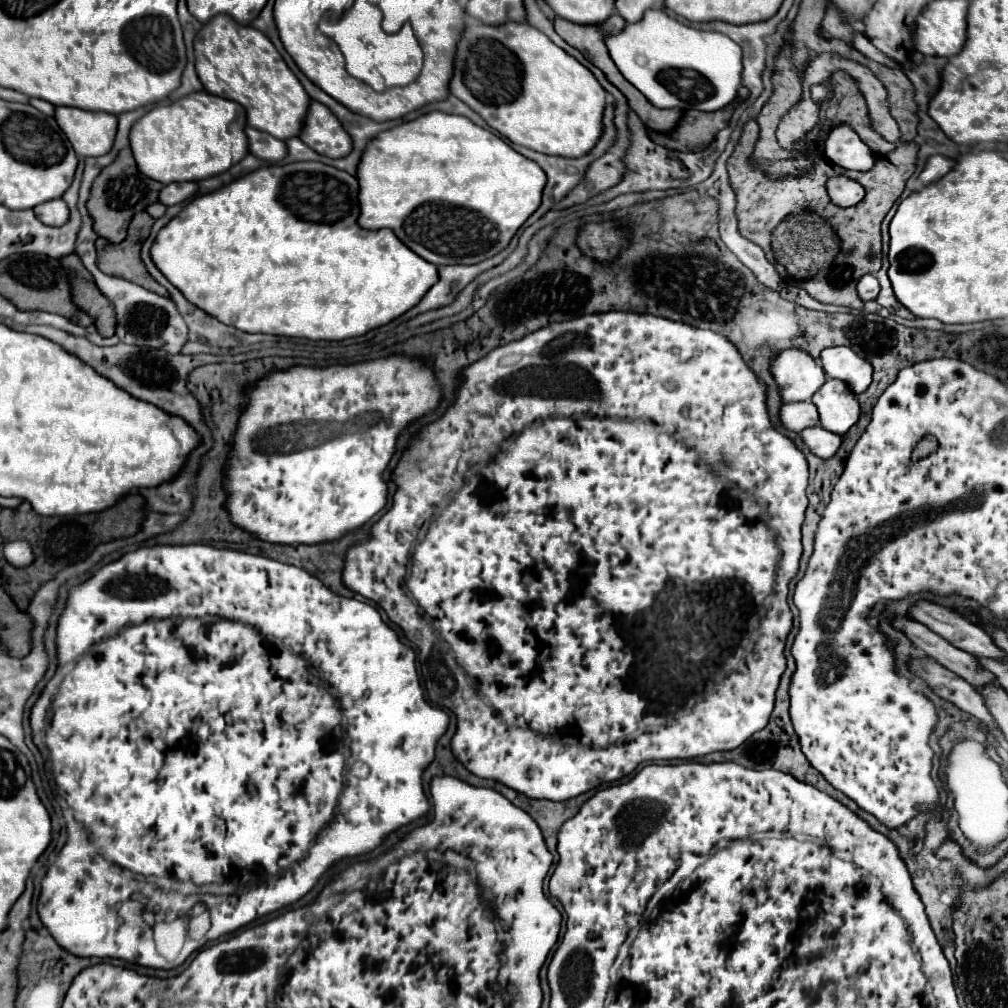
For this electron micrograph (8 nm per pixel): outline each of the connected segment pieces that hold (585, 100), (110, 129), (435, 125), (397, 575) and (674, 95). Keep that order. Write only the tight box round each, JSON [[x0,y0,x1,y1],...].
[[450,24,606,158],[56,106,118,156],[358,112,546,266],[342,310,808,800],[608,10,742,112]]

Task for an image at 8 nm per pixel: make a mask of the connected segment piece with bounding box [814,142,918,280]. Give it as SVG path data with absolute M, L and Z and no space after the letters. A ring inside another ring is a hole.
M914 142L900 144L900 148L896 150L896 164L892 164L892 162L882 164L888 158L880 158L872 170L854 172L854 180L860 182L866 190L864 200L858 202L856 206L840 208L830 202L826 208L820 208L820 212L814 212L818 218L822 218L826 224L830 224L830 228L842 240L838 256L846 256L846 260L850 260L850 268L854 268L854 272L858 272L858 276L850 276L850 280L860 280L864 274L880 270L880 252L882 252L880 224L882 224L884 216L888 214L888 210L894 206L894 202L902 196L902 192L906 188L906 180L914 174L916 152L918 152L918 146Z

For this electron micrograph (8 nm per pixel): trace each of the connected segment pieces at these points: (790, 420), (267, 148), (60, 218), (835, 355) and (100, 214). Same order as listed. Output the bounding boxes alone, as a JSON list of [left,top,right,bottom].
[[780,402,818,432],[246,126,288,164],[34,200,70,226],[820,346,872,394],[88,148,164,244]]

